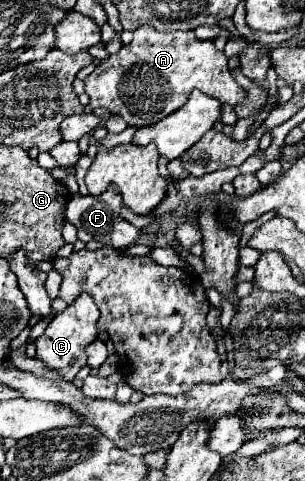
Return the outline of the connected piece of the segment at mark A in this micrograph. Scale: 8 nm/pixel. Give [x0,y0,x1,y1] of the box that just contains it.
[85,25,245,127]

